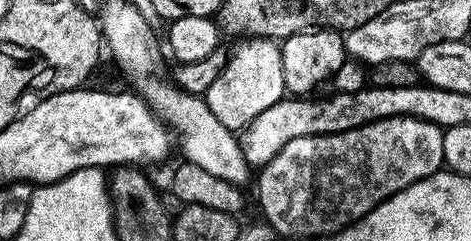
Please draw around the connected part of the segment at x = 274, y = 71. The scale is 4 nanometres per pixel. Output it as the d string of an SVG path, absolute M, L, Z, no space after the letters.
M246 37L227 58L215 80L204 92L204 100L215 112L215 120L234 132L244 131L245 127L259 116L259 112L267 112L275 103L286 97L283 80L283 60L281 47L276 41L267 38Z

